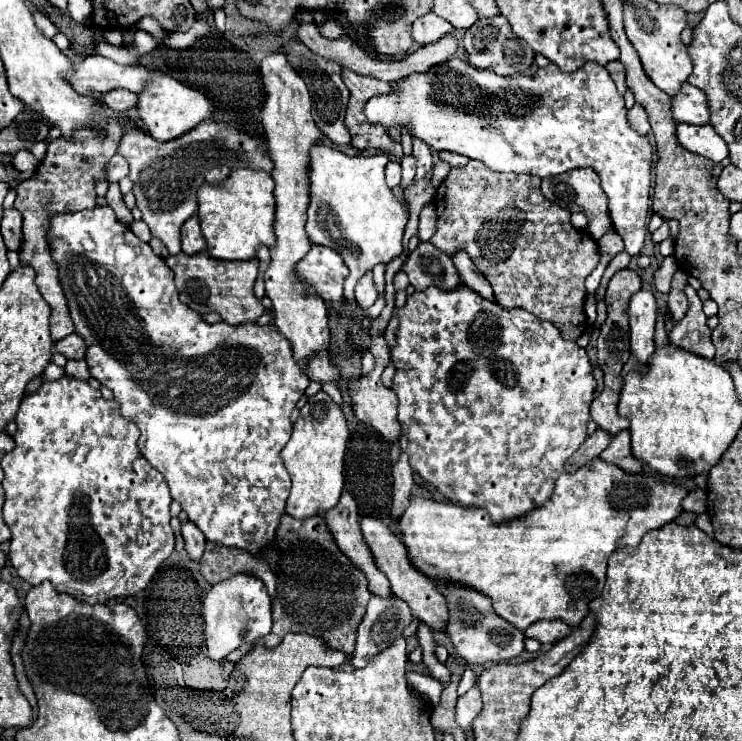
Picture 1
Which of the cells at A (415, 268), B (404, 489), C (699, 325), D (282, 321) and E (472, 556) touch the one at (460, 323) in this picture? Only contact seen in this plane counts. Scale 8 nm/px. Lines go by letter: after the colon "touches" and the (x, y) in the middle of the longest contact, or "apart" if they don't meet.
A: touches (439, 288)
B: touches (408, 461)
C: apart
D: apart
E: touches (508, 519)

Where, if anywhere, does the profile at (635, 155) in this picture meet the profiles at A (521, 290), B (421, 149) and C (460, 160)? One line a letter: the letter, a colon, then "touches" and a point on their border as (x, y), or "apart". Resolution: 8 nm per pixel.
A: touches (504, 172)
B: touches (425, 143)
C: touches (455, 152)

